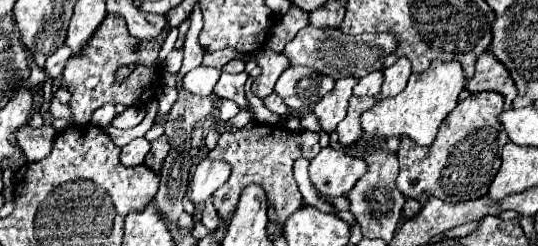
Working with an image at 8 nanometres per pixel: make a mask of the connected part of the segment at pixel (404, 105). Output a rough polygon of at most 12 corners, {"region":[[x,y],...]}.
{"region":[[433,61],[361,115],[367,137],[431,145],[465,87],[457,61]]}

